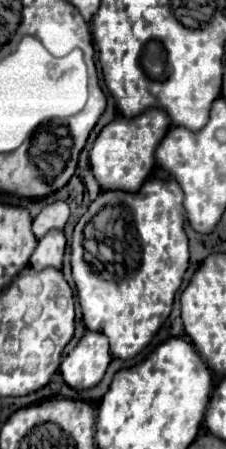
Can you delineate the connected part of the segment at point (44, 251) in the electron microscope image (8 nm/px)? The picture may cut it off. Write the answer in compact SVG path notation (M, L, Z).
M49 232L49 236L43 236L31 256L31 266L35 270L55 266L61 268L63 262L63 252L65 252L65 234L61 232Z

